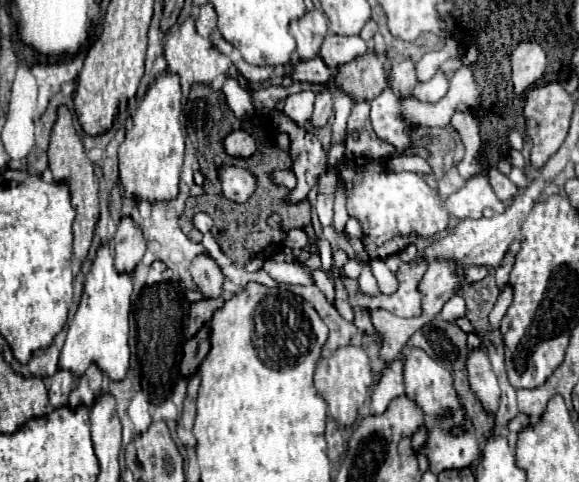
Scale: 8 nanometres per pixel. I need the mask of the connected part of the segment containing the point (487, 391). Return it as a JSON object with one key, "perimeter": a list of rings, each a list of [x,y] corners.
{"perimeter":[[[484,347],[474,349],[468,359],[468,383],[488,415],[494,415],[500,405],[500,389]]]}

